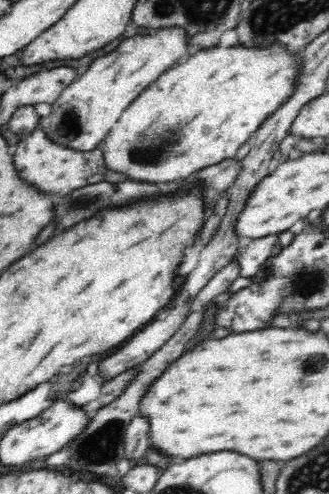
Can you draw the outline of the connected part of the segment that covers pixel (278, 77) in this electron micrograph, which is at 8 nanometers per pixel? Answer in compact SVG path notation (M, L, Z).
M278 44L269 48L211 48L207 52L197 49L190 57L184 65L161 74L121 113L99 146L109 170L125 174L128 180L167 184L231 158L241 144L250 142L261 121L290 97L299 64L298 54L292 56Z

